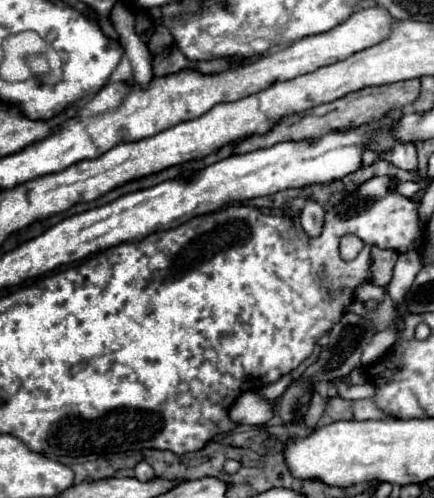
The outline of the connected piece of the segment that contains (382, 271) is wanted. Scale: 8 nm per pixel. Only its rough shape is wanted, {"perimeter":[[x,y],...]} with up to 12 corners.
{"perimeter":[[373,250],[373,284],[387,286],[397,260],[387,250]]}

